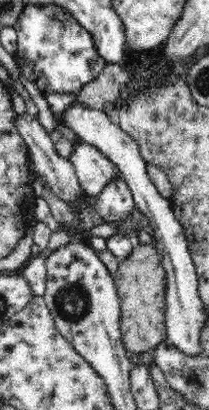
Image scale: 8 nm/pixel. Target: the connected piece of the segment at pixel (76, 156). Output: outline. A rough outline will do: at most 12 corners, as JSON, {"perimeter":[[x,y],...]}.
{"perimeter":[[81,140],[68,160],[81,190],[96,197],[119,168],[95,146]]}

